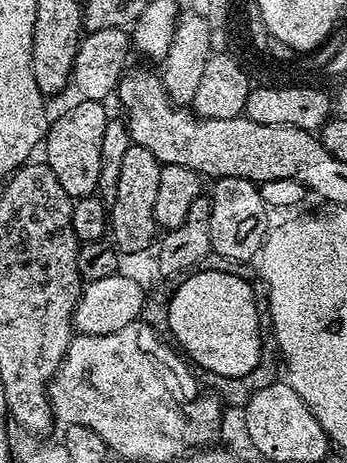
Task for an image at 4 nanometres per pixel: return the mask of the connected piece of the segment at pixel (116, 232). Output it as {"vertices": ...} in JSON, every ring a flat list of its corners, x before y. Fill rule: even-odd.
{"vertices":[[133,144,122,158,122,172,118,174,118,191,110,202,110,241,121,254,140,253,148,248,151,250,157,240,158,226,154,215,154,202,158,196,160,166,160,160,150,155,146,147]]}

